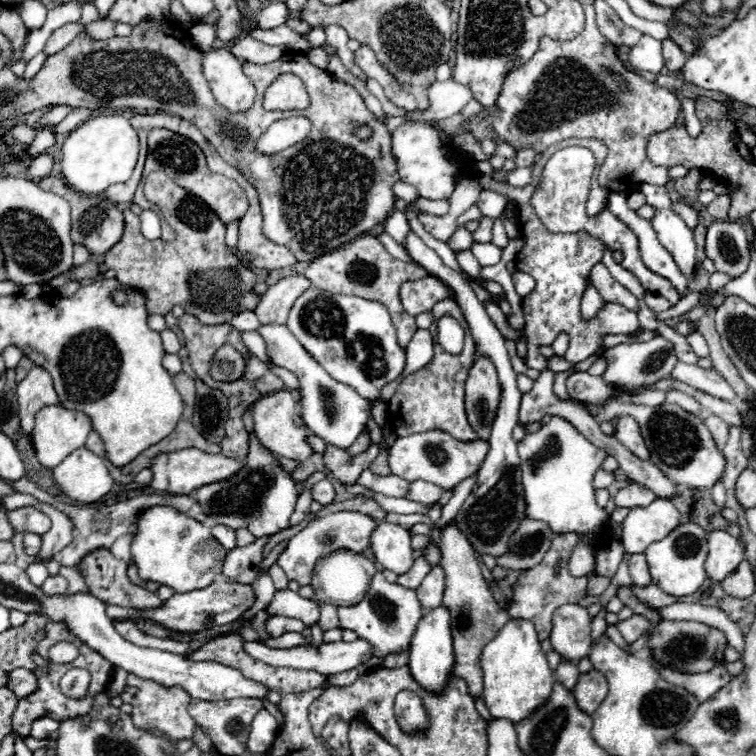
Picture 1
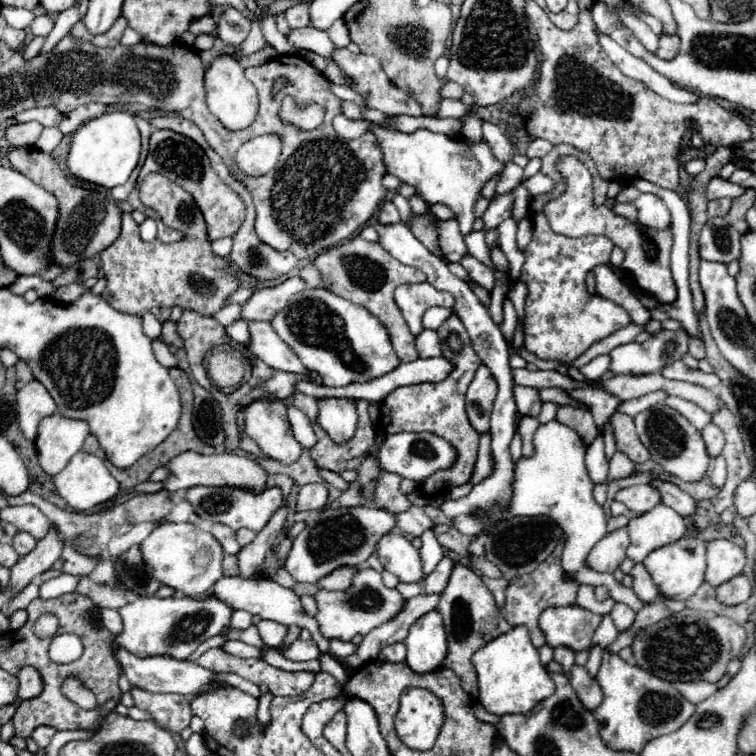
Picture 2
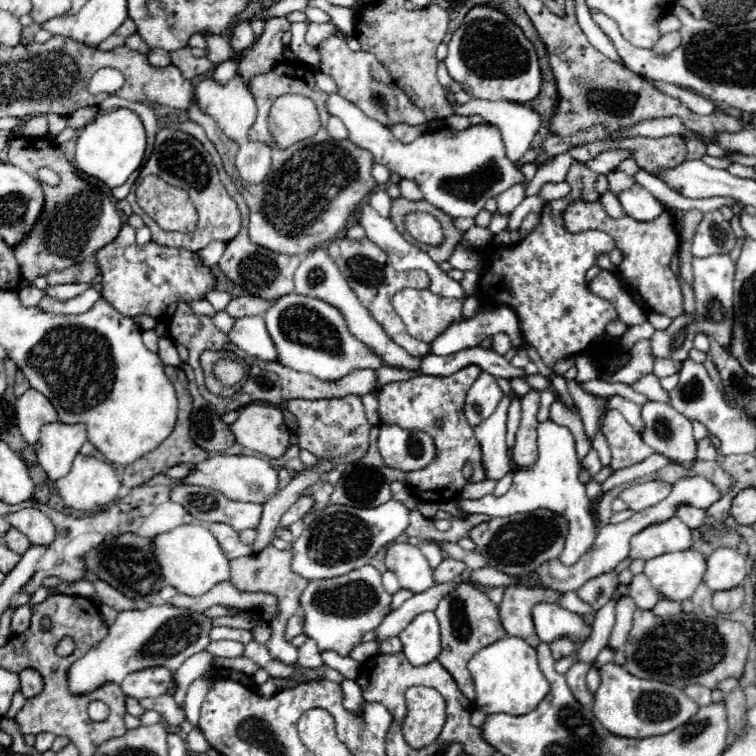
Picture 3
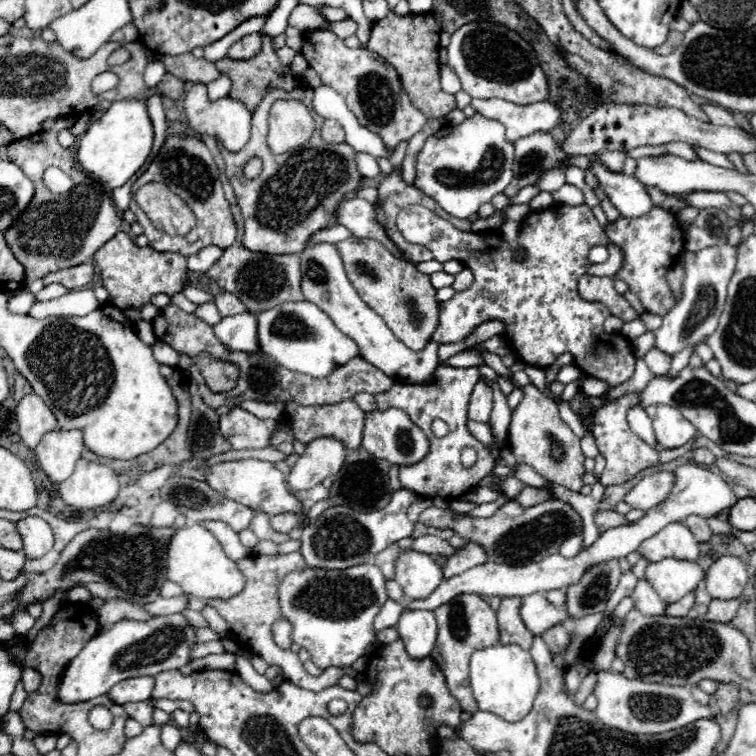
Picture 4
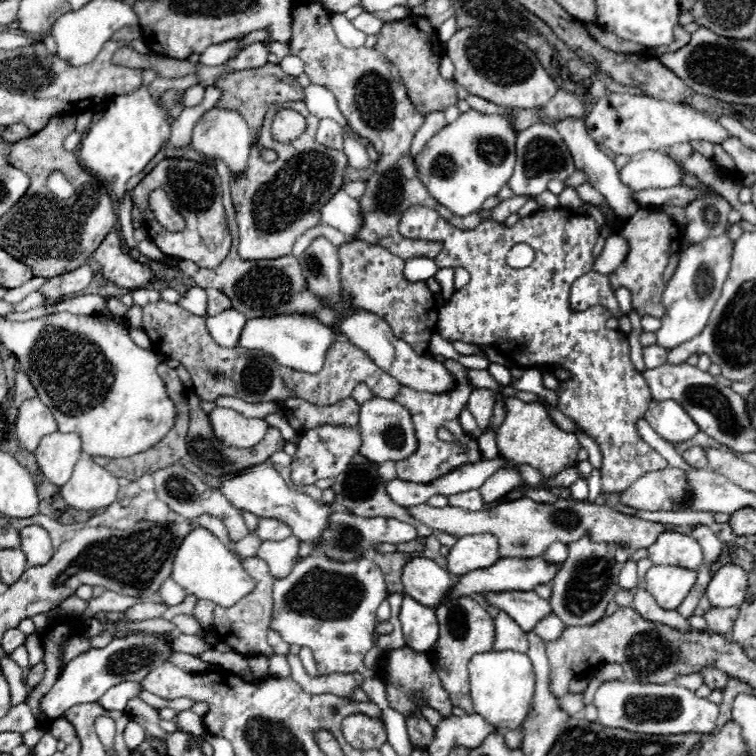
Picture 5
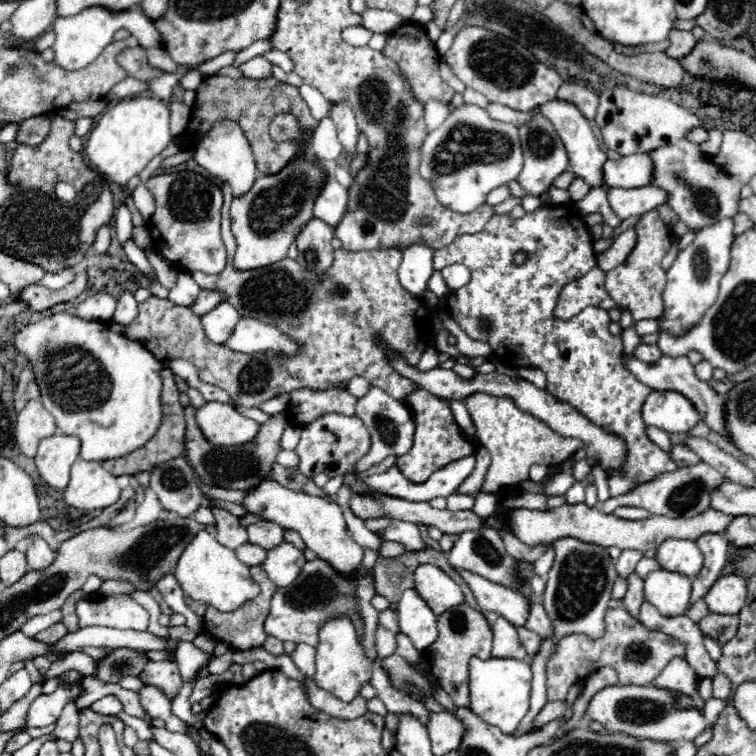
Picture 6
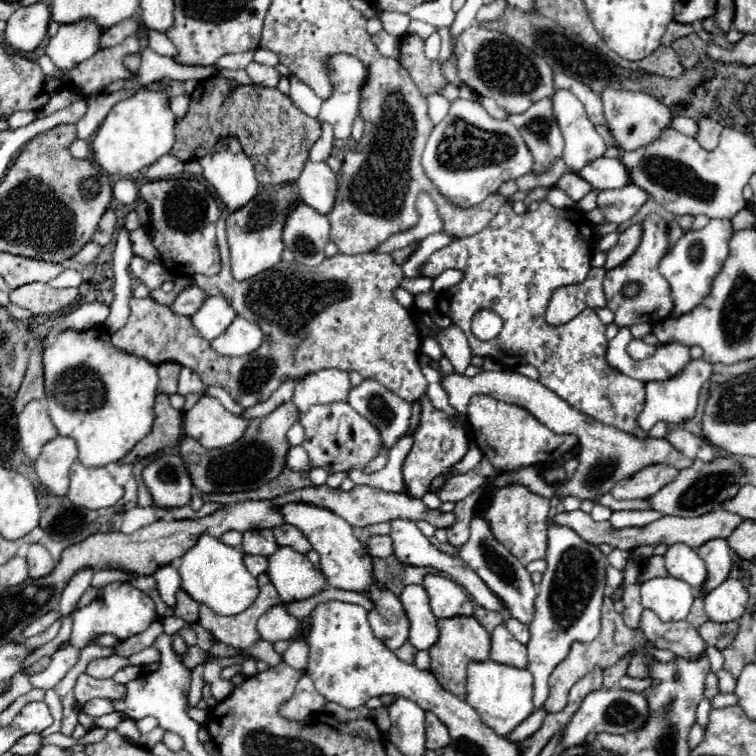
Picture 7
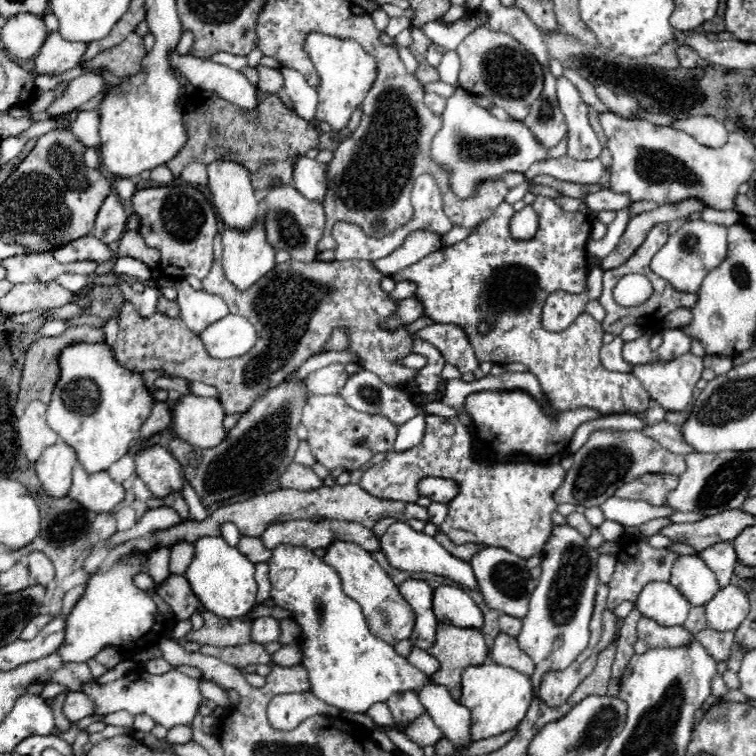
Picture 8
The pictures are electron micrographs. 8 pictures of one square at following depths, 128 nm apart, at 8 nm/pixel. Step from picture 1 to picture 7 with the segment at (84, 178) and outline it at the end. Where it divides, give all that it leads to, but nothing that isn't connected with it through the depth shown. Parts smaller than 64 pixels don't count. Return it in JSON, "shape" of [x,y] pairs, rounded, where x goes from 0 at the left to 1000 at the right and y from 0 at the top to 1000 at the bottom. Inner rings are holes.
{"shape":[[[185,119],[167,135],[156,135],[122,185],[124,214],[143,230],[172,233],[198,220],[212,206],[222,204],[233,188],[233,156],[222,138],[222,124],[214,119]]]}

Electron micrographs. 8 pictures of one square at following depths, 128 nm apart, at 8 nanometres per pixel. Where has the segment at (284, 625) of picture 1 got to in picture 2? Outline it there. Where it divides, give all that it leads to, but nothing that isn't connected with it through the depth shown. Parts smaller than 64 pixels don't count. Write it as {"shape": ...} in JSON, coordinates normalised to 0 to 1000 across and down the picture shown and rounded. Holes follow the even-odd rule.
{"shape":[[[347,820],[339,825],[339,831],[344,836],[347,849],[354,854],[368,854],[373,849],[373,844],[378,841],[378,828],[360,823],[360,820]]]}

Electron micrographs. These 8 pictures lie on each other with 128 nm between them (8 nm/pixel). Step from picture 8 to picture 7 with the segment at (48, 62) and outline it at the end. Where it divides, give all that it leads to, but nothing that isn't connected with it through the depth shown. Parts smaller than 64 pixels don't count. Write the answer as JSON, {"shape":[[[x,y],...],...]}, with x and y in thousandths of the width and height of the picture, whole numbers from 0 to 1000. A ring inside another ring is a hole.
{"shape":[[[122,26],[79,34],[79,40],[61,58],[61,74],[66,74],[77,90],[95,93],[108,79],[116,79],[130,69],[132,48],[135,42]]]}

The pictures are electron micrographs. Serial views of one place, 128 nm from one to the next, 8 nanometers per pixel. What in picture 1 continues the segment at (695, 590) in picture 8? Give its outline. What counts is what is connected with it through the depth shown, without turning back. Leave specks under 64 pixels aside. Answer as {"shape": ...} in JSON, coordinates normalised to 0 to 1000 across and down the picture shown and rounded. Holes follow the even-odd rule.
{"shape":[[[865,661],[854,672],[836,672],[823,690],[823,717],[828,733],[847,733],[857,720],[876,714],[899,693],[899,677],[886,661]]]}

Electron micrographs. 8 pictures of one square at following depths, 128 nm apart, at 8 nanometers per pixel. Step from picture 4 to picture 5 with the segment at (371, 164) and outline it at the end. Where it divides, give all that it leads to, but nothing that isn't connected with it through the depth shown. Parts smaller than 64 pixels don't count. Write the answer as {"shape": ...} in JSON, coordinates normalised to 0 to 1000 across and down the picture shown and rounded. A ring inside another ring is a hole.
{"shape":[[[455,172],[455,204],[460,209],[460,217],[471,225],[479,225],[489,217],[489,209],[484,204],[484,196],[476,190],[474,180],[463,172]]]}

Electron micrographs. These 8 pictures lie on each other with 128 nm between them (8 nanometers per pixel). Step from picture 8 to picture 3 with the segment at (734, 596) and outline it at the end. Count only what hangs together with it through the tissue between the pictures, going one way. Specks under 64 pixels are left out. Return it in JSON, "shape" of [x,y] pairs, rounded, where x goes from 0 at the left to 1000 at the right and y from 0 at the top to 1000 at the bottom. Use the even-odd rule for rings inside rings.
{"shape":[[[950,725],[934,741],[931,772],[942,783],[968,780],[987,765],[987,738],[968,725]]]}

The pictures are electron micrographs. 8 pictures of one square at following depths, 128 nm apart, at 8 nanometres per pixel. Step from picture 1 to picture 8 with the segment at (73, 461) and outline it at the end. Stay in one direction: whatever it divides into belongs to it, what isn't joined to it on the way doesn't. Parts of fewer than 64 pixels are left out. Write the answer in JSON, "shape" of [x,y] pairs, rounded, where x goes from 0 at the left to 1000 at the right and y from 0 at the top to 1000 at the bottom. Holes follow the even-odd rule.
{"shape":[[[98,619],[95,643],[90,656],[106,664],[111,672],[122,677],[148,677],[164,661],[161,640],[153,640],[143,624],[116,627],[108,619]]]}

